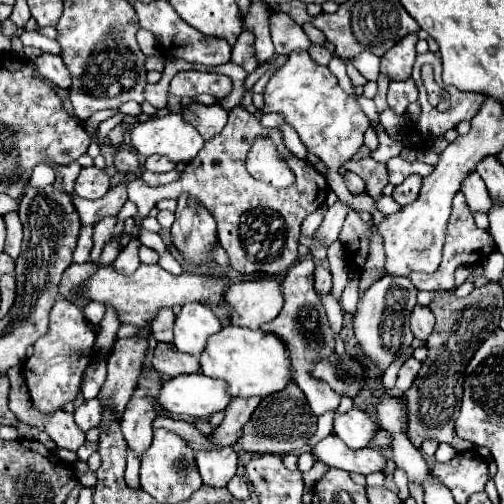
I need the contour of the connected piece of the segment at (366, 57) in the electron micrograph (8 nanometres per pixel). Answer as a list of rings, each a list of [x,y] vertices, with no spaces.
[[[362,52],[362,56],[354,58],[352,64],[356,66],[356,70],[366,78],[366,80],[376,80],[380,74],[380,58],[370,54],[370,52]]]

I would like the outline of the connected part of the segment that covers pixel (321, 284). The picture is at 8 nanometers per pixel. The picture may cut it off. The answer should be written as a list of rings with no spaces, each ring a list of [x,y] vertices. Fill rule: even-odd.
[[[322,264],[316,266],[316,288],[320,292],[330,292],[332,290],[332,276],[330,276],[330,270]]]

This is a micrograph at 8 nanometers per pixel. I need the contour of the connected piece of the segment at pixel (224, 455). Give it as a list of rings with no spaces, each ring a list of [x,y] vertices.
[[[232,446],[200,450],[196,454],[196,462],[204,484],[208,486],[226,486],[234,478],[238,468],[238,456]]]

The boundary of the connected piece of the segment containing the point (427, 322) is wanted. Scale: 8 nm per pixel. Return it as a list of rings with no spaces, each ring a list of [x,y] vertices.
[[[416,304],[412,314],[410,314],[410,326],[412,326],[414,338],[426,342],[430,332],[432,332],[432,328],[434,328],[434,314],[430,312],[430,308]]]

